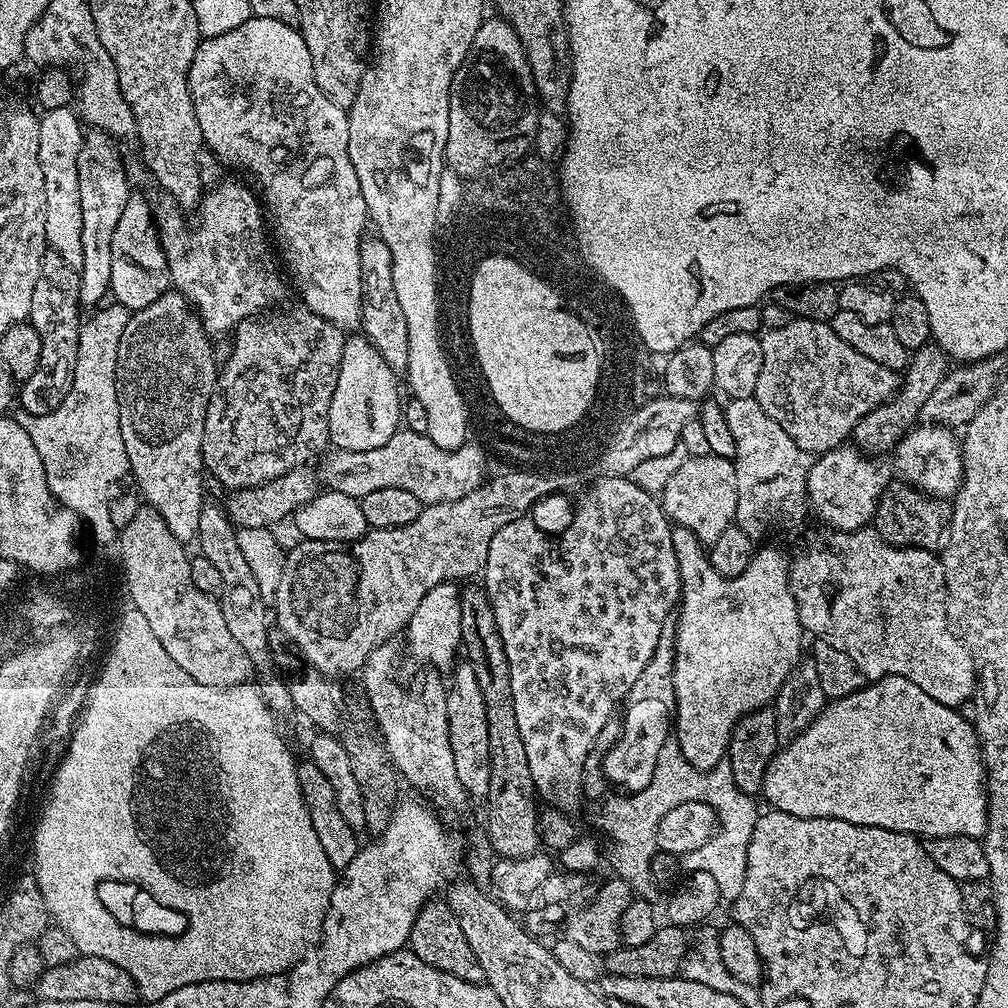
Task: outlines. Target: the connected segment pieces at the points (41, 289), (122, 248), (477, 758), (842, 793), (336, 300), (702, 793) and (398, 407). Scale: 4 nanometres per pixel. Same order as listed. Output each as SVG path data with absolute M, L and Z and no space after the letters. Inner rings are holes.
M49 251L42 258L34 298L30 298L31 326L40 332L41 360L28 380L18 388L18 404L32 416L50 414L62 405L74 382L75 362L78 360L79 334L82 323L80 303L80 274L57 252Z
M136 194L129 195L126 210L118 218L110 262L110 296L115 303L131 310L150 306L163 292L169 291L168 263L160 246L157 225L152 225L152 208Z
M460 662L451 669L452 684L447 685L446 718L450 726L450 751L454 754L454 770L458 770L458 782L462 782L465 793L469 797L487 797L490 790L490 730L486 726L486 702L482 698L482 689L478 687L478 677L474 674L474 666L467 662Z
M884 676L881 680L865 683L863 688L859 688L854 694L850 694L846 698L838 698L828 702L824 709L810 722L804 732L799 733L796 737L787 741L777 751L775 758L770 762L770 766L766 770L766 778L764 779L763 799L768 799L773 809L786 814L794 814L798 818L838 818L842 822L854 822L858 826L878 826L882 830L894 830L895 832L905 832L917 838L946 838L947 836L975 836L983 837L986 830L986 822L988 821L988 790L986 787L986 773L984 771L984 760L980 757L980 740L976 736L976 729L973 721L967 715L963 716L963 711L951 708L950 706L942 706L942 702L934 702L934 698L930 698L930 694L926 694L926 690L921 690L919 686L914 686L914 682L910 682L910 678L905 676Z
M253 15L246 22L242 22L242 26L234 26L234 30L226 30L226 34L201 39L198 50L194 54L194 62L190 62L188 81L190 82L190 98L194 102L194 114L198 114L198 126L202 126L205 149L215 154L223 165L233 164L234 167L241 168L242 171L252 175L251 183L266 213L270 232L272 228L271 235L274 237L279 259L282 264L282 259L284 259L283 267L286 272L286 267L288 267L288 272L292 275L292 280L296 283L301 298L304 299L301 300L303 307L326 318L342 330L352 330L348 328L354 327L355 324L357 327L364 314L364 295L360 277L360 243L364 241L366 235L364 227L369 227L370 217L366 198L362 198L362 186L358 186L358 174L354 174L354 162L350 162L350 126L347 111L334 106L334 102L330 102L330 98L326 98L326 94L318 90L318 82L314 82L314 66L310 58L310 50L306 50L306 42L302 38L299 27L286 22L274 22L274 18L258 18Z
M670 738L662 746L653 778L645 789L631 794L618 794L620 796L616 797L613 795L603 801L600 824L605 834L612 839L612 856L616 859L615 875L632 882L635 876L646 872L658 851L656 827L658 822L662 822L662 814L674 810L674 806L682 806L682 802L709 802L713 799L712 792L716 792L714 804L720 810L743 809L748 800L745 793L738 790L726 762L711 768L709 772L702 772L685 758L675 739Z
M349 335L345 339L338 386L334 386L334 398L330 398L328 438L336 448L365 452L390 442L402 424L402 395L396 380L399 380L397 373L373 348L367 336Z

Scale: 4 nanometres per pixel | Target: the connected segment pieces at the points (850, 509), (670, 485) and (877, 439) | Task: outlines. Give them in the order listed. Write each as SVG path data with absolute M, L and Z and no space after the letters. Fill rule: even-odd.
M841 446L817 455L808 475L808 502L811 511L829 524L829 529L854 532L873 523L880 498L889 487L888 468L859 447Z
M689 456L682 466L671 475L658 501L673 525L690 530L705 545L710 546L722 534L722 530L733 527L736 507L741 504L738 490L742 477L733 461L721 456Z
M934 342L915 349L911 353L908 367L903 369L900 387L886 403L870 410L870 414L866 414L866 418L862 418L858 426L854 426L851 439L868 454L880 454L876 452L884 452L887 448L888 451L895 449L900 439L907 432L911 432L919 421L922 404L926 402L926 398L930 398L930 394L934 394L938 382L942 382L942 378L948 375L949 371L950 357Z

